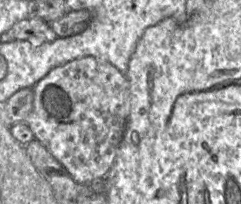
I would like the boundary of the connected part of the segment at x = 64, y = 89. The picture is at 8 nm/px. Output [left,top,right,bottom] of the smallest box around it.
[26,56,130,184]

